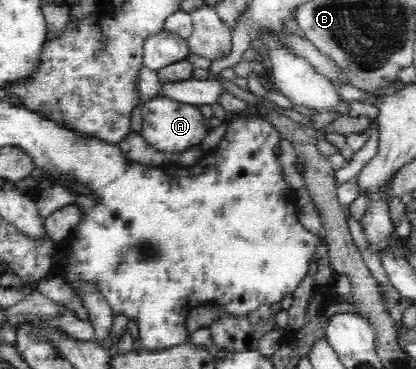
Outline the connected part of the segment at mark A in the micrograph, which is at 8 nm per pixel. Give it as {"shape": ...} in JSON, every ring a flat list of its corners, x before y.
{"shape":[[163,95,155,96,143,104,142,117,143,123,139,133,143,139,157,151,170,155,179,154,192,145,201,144,211,129,199,106,179,103]]}

